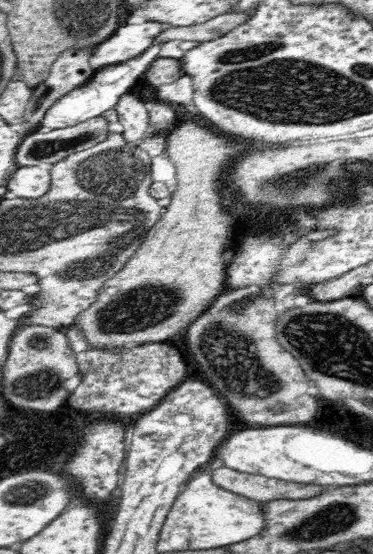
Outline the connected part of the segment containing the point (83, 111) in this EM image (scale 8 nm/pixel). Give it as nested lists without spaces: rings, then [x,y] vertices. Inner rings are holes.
[[[154,43],[150,48],[141,52],[138,56],[125,60],[123,63],[102,67],[96,70],[90,80],[87,80],[82,86],[75,88],[59,98],[44,114],[41,128],[42,133],[53,132],[57,129],[64,129],[80,125],[86,120],[100,116],[106,110],[116,107],[116,102],[120,100],[122,94],[131,91],[138,82],[138,78],[146,72],[150,64],[158,58],[162,43]]]

